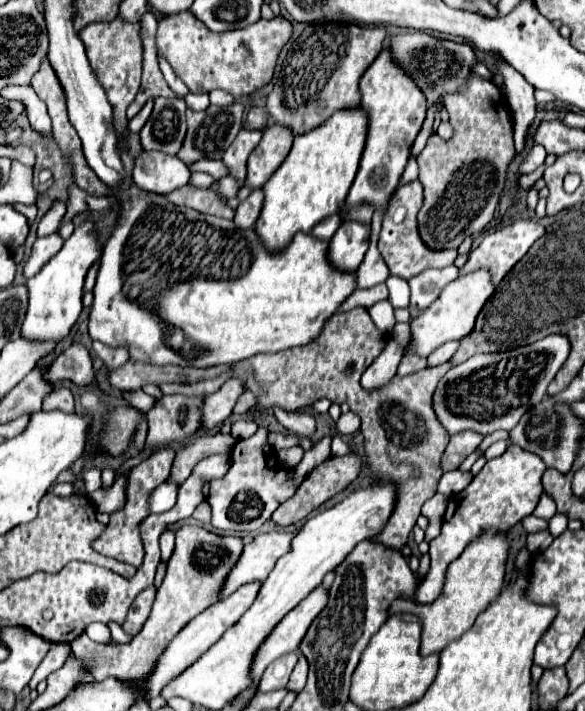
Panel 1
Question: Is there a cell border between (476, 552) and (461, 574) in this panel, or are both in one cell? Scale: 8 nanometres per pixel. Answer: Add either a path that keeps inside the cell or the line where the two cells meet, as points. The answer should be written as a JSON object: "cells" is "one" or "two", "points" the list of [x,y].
{"cells":"one","points":[[463,568]]}

